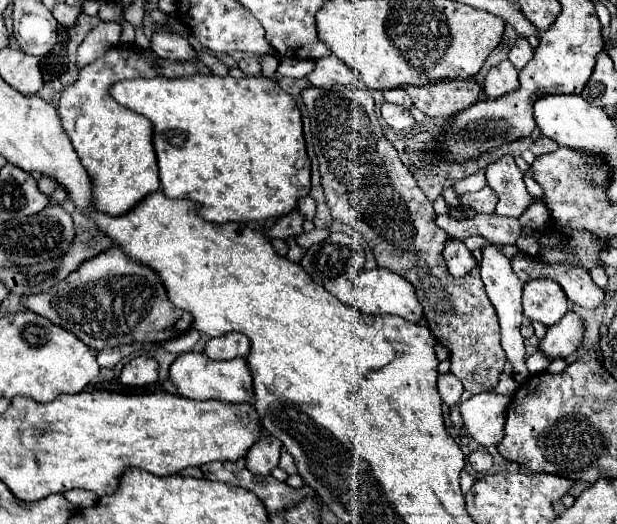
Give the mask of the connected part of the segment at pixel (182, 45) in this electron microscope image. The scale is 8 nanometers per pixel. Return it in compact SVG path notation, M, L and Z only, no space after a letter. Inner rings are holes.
M165 31L155 33L151 37L151 49L161 59L169 59L169 61L199 61L197 51L179 33L165 33Z

